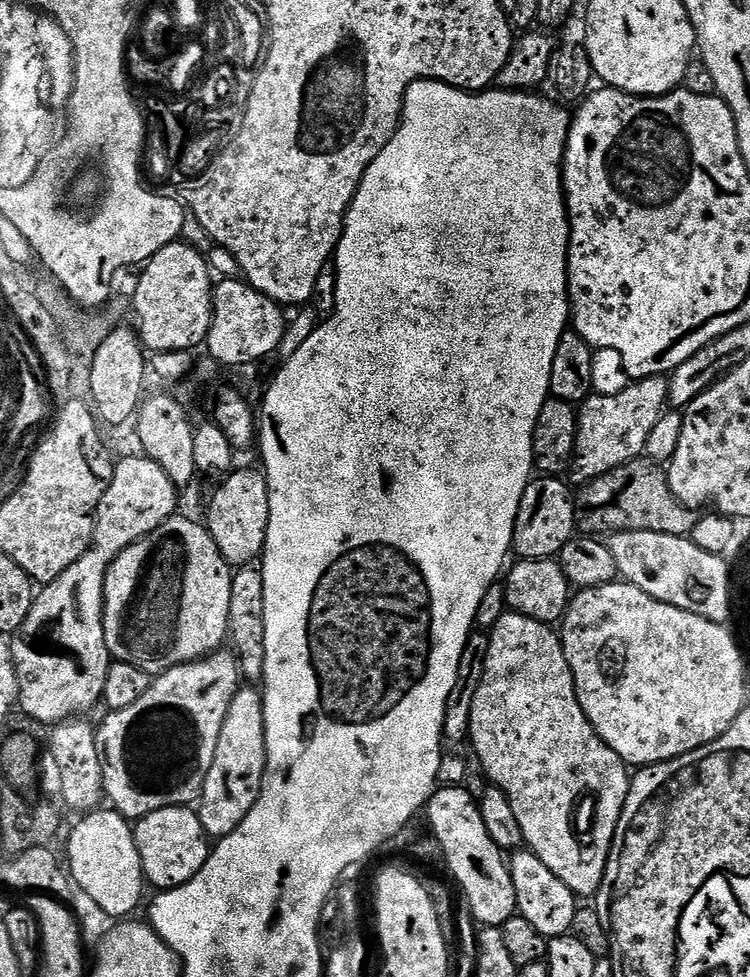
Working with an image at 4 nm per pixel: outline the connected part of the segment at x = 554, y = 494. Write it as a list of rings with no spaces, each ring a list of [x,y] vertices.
[[[552,474],[529,480],[518,506],[518,518],[512,535],[512,548],[519,559],[551,560],[559,557],[562,546],[574,539],[577,531],[576,502],[573,489],[565,484]]]

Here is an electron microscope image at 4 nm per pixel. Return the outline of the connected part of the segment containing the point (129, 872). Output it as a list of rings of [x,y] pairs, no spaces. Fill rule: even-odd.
[[[93,810],[81,815],[73,823],[72,833],[66,845],[66,868],[72,880],[90,898],[94,898],[97,909],[108,916],[128,918],[144,896],[146,881],[142,870],[142,858],[138,854],[133,825],[115,810],[100,812]]]

